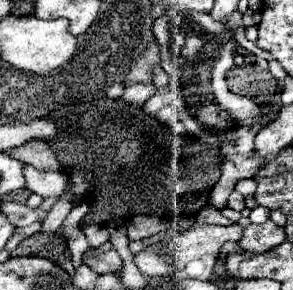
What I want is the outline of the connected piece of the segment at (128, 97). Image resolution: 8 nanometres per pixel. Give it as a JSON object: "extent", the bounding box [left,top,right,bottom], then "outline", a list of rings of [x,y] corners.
{"extent":[123,84,155,104],"outline":[[[135,84],[135,86],[129,86],[125,88],[123,92],[123,102],[127,104],[145,104],[145,100],[155,92],[155,86],[147,86],[147,84]]]}

